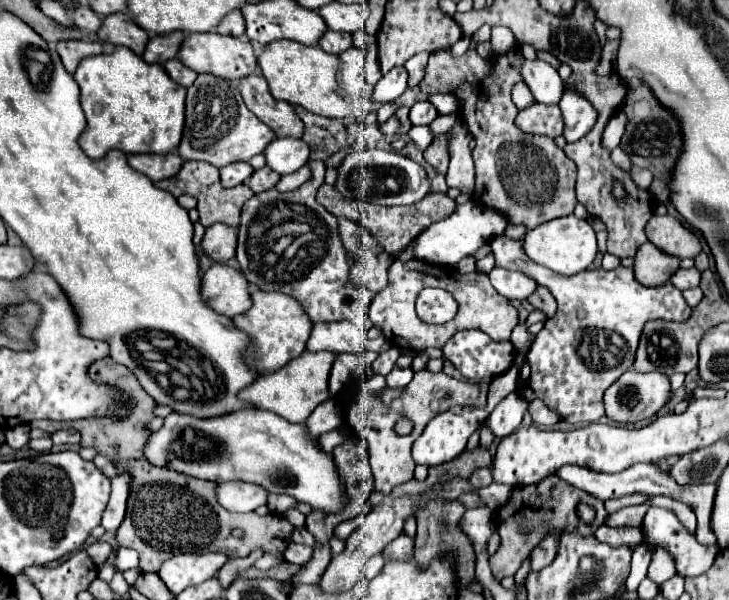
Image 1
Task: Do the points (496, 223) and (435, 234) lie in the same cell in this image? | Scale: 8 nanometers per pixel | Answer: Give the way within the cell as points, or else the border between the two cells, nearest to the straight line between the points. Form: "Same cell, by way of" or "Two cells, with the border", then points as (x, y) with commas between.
Same cell, by way of (464, 225)

